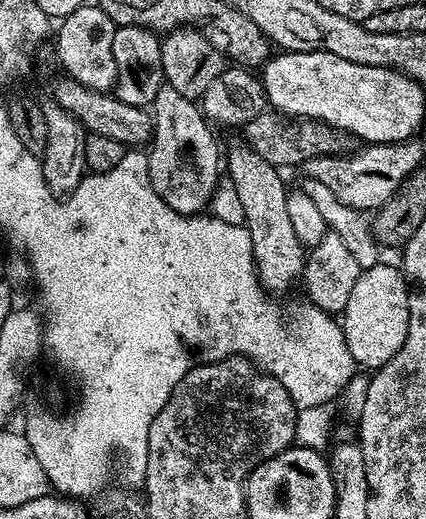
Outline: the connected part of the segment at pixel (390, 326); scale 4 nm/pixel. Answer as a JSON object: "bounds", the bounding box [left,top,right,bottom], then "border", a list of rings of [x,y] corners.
{"bounds":[341,262,410,370],"border":[[[378,262],[362,270],[347,306],[341,313],[342,330],[354,363],[365,370],[378,370],[402,348],[410,324],[409,287],[397,265]]]}

